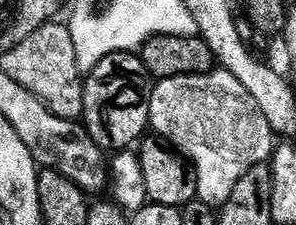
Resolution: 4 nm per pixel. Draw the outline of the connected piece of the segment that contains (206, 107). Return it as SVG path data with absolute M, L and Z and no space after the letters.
M218 67L208 73L199 73L196 77L169 77L157 84L149 90L149 128L155 129L157 136L161 138L165 144L173 147L181 156L185 157L187 162L192 166L194 174L194 182L198 185L196 194L197 200L207 207L220 207L228 199L228 195L232 195L232 187L236 187L236 183L240 179L240 175L247 173L252 167L269 162L274 156L276 148L276 135L270 129L270 125L264 119L262 112L256 107L256 103L252 99L252 95L248 95L248 91L244 91L244 83L240 83L240 79L236 79L228 72L227 69Z

